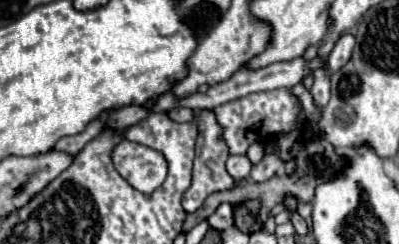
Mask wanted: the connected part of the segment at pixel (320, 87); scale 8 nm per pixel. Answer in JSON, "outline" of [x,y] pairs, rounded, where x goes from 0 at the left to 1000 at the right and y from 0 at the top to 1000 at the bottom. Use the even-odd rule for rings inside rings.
{"outline":[[[799,283],[789,291],[784,307],[784,357],[779,357],[779,381],[784,381],[784,406],[789,406],[789,430],[810,439],[820,430],[825,398],[830,398],[830,316],[825,316],[825,291],[815,283]]]}

